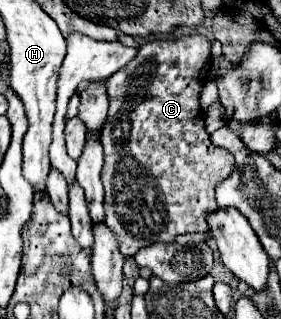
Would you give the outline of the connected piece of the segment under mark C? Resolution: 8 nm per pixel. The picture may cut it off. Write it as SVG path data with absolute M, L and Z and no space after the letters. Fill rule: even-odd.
M186 34L180 36L176 40L148 40L138 48L138 54L132 62L128 62L128 66L124 66L124 70L118 70L116 74L112 74L112 78L106 80L106 88L108 88L108 96L110 96L110 110L108 110L108 118L104 122L102 128L102 146L104 146L104 168L102 168L102 182L104 182L104 190L106 190L106 200L104 200L104 208L106 208L106 224L108 228L118 236L120 242L120 252L124 256L134 256L140 248L150 246L154 242L174 242L176 236L180 234L188 234L188 232L208 232L208 222L206 216L218 210L218 204L214 200L214 188L216 184L220 184L222 180L226 180L230 176L230 172L234 170L234 158L232 154L228 154L228 150L214 146L210 140L210 134L206 132L204 126L204 116L202 116L202 108L200 108L200 90L206 84L206 76L210 70L210 42L204 34Z

